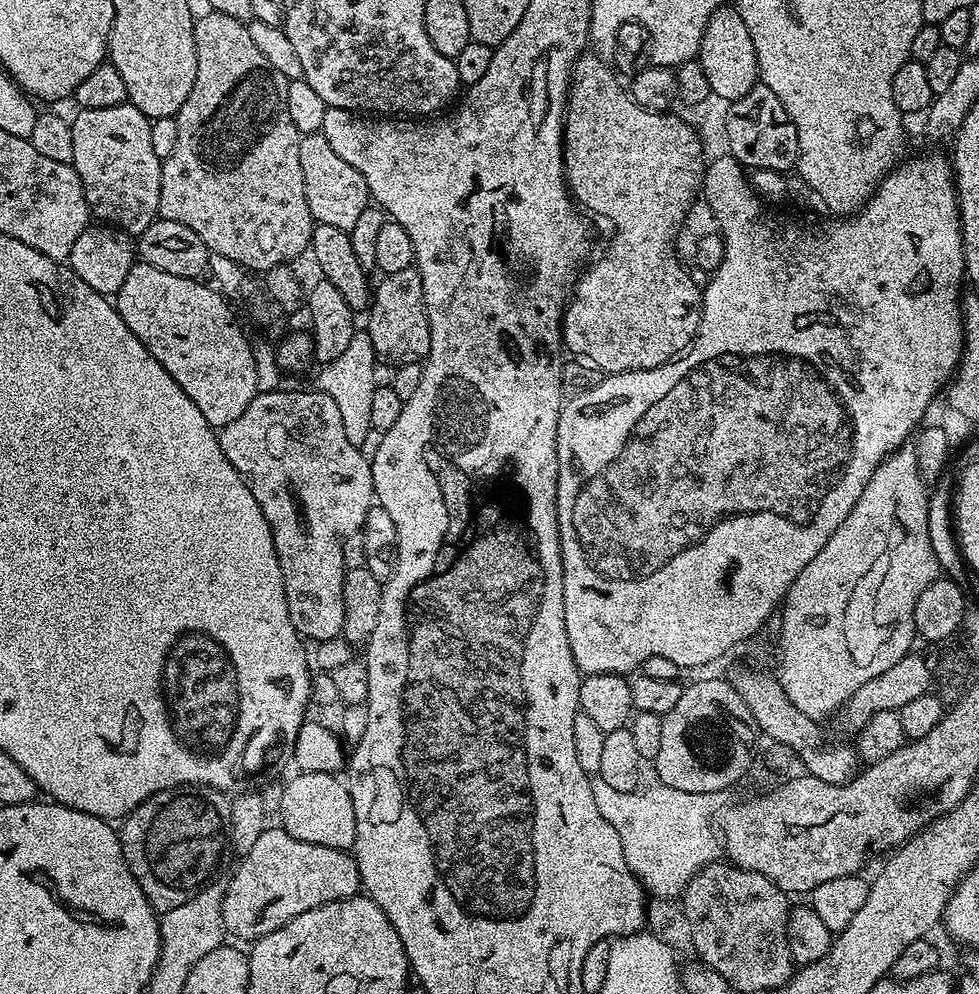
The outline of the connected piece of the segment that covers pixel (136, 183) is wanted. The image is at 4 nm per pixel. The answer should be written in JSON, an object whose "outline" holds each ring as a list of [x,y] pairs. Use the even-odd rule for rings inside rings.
{"outline":[[[130,103],[109,106],[107,110],[80,108],[77,113],[70,120],[74,138],[71,165],[82,182],[89,213],[105,225],[139,234],[160,216],[162,162],[150,143],[152,121]]]}

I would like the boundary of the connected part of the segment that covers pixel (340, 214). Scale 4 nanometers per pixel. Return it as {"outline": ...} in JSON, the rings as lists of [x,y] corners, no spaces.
{"outline":[[[309,132],[301,135],[300,145],[298,146],[298,158],[302,162],[302,186],[306,186],[306,206],[310,206],[310,214],[316,224],[325,224],[326,226],[338,226],[338,230],[349,232],[354,230],[358,223],[358,218],[362,215],[362,210],[370,207],[370,197],[366,178],[350,162],[345,162],[341,156],[326,142],[323,132]]]}

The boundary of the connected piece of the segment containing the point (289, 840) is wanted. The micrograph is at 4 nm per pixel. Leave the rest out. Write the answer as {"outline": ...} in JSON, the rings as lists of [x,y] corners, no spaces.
{"outline":[[[282,826],[265,828],[238,863],[222,902],[222,922],[225,933],[233,932],[247,942],[286,926],[286,922],[306,914],[306,910],[345,900],[361,891],[356,857],[351,851],[302,842]]]}

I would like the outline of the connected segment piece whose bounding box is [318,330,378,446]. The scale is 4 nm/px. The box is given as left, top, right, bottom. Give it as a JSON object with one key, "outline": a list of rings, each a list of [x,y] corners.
{"outline":[[[358,330],[354,334],[354,338],[350,338],[350,346],[346,346],[342,358],[334,358],[334,362],[325,364],[319,369],[321,371],[319,391],[334,398],[338,410],[342,413],[342,426],[346,430],[346,438],[350,438],[350,442],[357,446],[364,446],[368,436],[373,435],[370,426],[370,410],[374,390],[378,386],[376,367],[378,367],[378,361],[374,342],[370,342],[367,331]]]}

